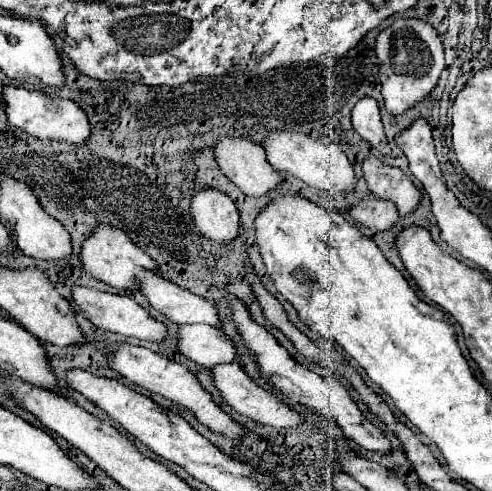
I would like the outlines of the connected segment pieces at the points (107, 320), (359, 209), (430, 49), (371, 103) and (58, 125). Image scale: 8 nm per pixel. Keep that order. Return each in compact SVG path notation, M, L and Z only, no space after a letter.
M75 287L73 289L73 301L81 309L81 313L95 325L105 331L113 331L125 337L135 337L141 341L163 341L167 337L167 327L153 319L141 305L137 305L131 297L127 295L113 295L113 293L103 293L97 289L87 289L87 287Z
M369 197L367 201L353 207L351 217L373 231L389 231L399 221L397 207L389 201L381 201L379 197Z
M419 19L393 21L393 25L377 37L375 51L379 57L379 81L383 85L381 93L391 115L403 115L425 97L429 97L445 67L443 45L437 31Z
M361 99L355 109L353 109L353 127L355 131L365 139L369 141L375 149L379 149L383 155L391 155L391 147L385 139L385 133L383 133L383 123L381 123L381 115L379 115L379 107L377 107L377 101L375 99Z
M7 85L5 87L5 113L7 113L11 125L27 131L29 135L33 135L37 139L65 141L73 147L85 147L85 143L89 141L89 135L91 135L89 119L77 103L73 103L69 99L61 99L61 97L49 97L39 91L27 91L23 87Z

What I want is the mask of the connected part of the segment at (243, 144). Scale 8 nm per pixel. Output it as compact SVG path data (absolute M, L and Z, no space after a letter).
M219 139L215 145L215 159L221 171L249 197L263 197L269 191L275 191L283 183L283 175L277 173L265 155L265 149L247 139Z

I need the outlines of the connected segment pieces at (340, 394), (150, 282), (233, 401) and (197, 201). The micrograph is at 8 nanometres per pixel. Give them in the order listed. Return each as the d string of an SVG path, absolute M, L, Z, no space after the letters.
M229 297L231 301L231 309L233 309L233 321L237 325L237 329L241 331L243 339L245 339L245 345L249 347L249 351L255 353L257 357L257 363L259 363L259 369L261 369L261 375L281 393L289 395L293 401L297 403L303 403L315 411L319 411L321 415L325 417L333 417L339 427L343 429L345 437L355 441L359 447L367 449L367 451L377 451L381 455L389 455L391 453L391 441L383 435L383 431L373 425L371 421L367 421L361 413L361 409L357 407L357 403L351 399L351 395L347 393L347 389L343 387L343 383L339 379L323 379L321 375L309 371L307 367L299 365L295 359L291 359L291 355L287 353L287 349L283 349L275 337L271 333L267 333L263 327L259 327L255 321L249 319L247 315L247 309L241 301L237 301L235 297Z
M139 271L137 277L141 293L149 299L151 307L155 307L167 319L175 323L207 323L221 327L217 305L211 299L203 299L149 271Z
M237 363L217 365L217 367L211 369L211 373L213 373L213 379L215 379L215 387L219 389L223 401L225 401L227 405L231 405L237 413L247 415L247 417L251 417L251 419L257 421L257 423L263 423L263 425L269 425L269 427L277 427L277 429L281 429L281 427L291 429L291 427L297 427L297 425L303 423L303 417L301 417L295 409L291 409L289 405L285 405L285 403L283 403L279 397L275 397L271 391L267 391L267 389L255 385L255 383L249 379L249 375L243 371L241 365L237 365Z
M205 189L191 199L195 227L209 239L225 243L237 237L239 213L235 203L221 191Z

